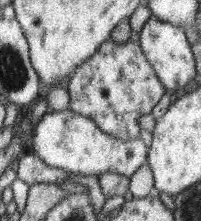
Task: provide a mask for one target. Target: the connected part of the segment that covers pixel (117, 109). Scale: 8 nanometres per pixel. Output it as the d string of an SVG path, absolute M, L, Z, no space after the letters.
M108 40L98 48L94 56L78 66L67 84L70 110L93 118L102 133L108 133L122 141L140 137L138 119L142 115L148 115L166 93L153 65L136 40L124 44Z

